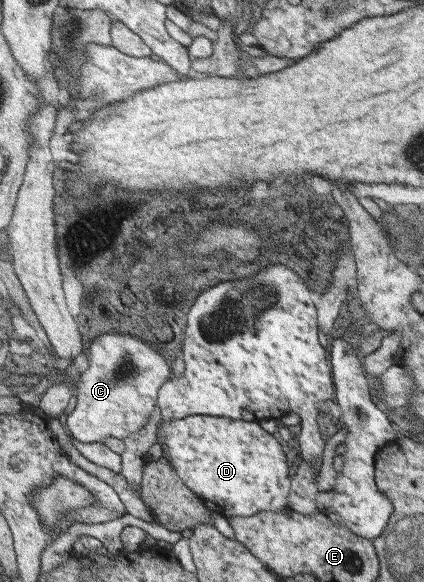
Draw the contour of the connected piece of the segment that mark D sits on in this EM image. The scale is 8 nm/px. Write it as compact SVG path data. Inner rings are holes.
M192 415L186 419L165 421L162 418L157 429L158 443L163 455L173 465L184 483L201 497L203 504L224 518L232 516L250 517L260 511L283 511L290 489L286 457L270 433L266 433L257 422L232 420L227 417Z

